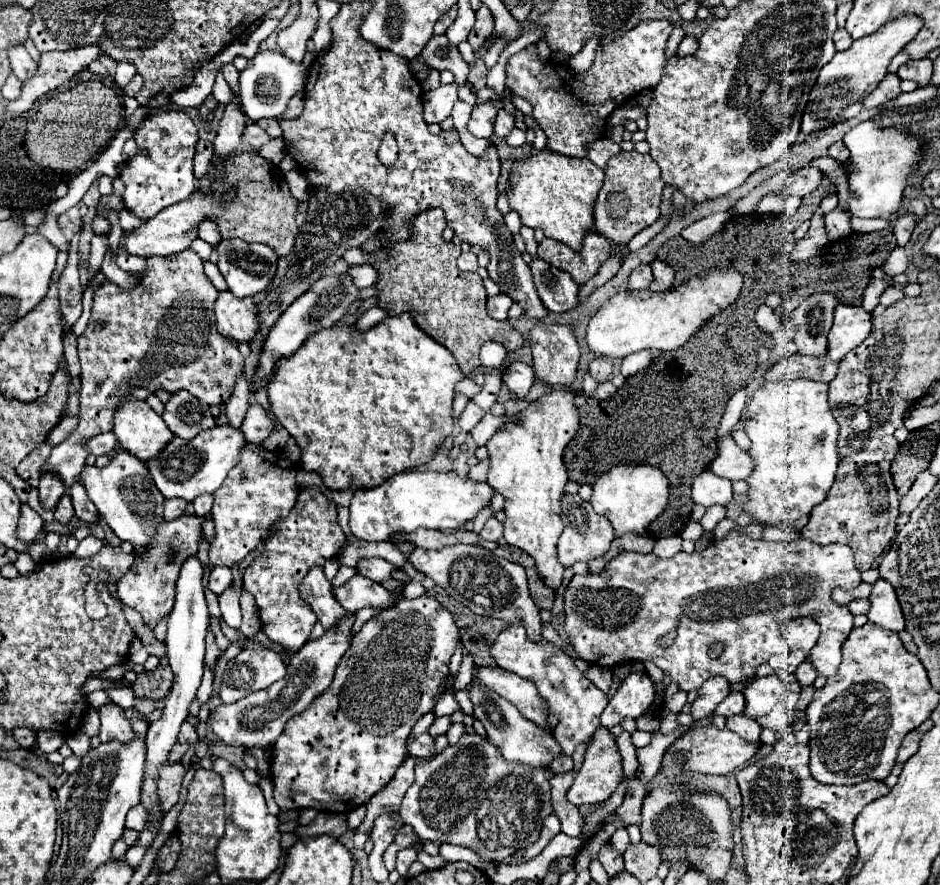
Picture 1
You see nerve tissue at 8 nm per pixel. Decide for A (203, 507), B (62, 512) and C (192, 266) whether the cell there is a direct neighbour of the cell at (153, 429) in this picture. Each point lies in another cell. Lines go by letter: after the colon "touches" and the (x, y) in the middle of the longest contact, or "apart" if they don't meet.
A: apart
B: apart
C: touches (120, 404)

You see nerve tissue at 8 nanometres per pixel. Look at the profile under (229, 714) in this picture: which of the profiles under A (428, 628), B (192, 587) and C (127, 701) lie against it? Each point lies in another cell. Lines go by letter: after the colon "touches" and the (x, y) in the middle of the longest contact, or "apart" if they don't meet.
A: touches (315, 698)
B: apart
C: apart

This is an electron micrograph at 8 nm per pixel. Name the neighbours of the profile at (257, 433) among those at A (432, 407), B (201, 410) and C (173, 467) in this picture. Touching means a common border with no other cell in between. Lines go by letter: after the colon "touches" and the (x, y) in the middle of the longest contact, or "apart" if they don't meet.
A: touches (273, 415)
B: apart
C: touches (243, 435)

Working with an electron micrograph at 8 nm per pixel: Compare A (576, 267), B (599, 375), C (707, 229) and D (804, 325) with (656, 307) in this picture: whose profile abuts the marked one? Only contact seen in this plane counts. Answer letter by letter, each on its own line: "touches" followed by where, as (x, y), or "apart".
A: apart
B: touches (604, 357)
C: apart
D: apart

